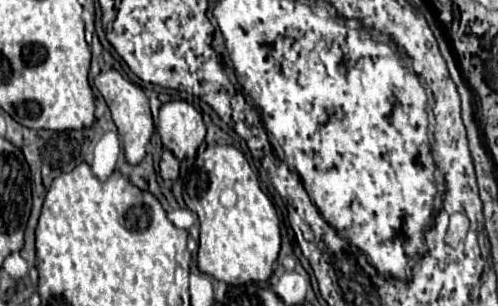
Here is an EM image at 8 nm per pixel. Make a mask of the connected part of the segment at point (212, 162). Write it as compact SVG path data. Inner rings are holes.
M210 145L207 146L206 151L204 151L202 155L198 155L198 157L194 159L194 165L188 169L188 179L186 179L186 205L188 205L190 211L198 213L198 219L200 219L198 269L200 269L202 273L206 273L206 275L210 275L210 277L214 277L214 279L218 279L218 281L224 281L224 283L228 283L228 285L238 285L238 283L246 283L246 281L260 281L260 283L264 283L264 281L268 281L268 279L272 277L274 263L276 263L278 253L280 253L280 219L278 219L278 215L276 215L276 209L274 209L272 201L262 193L262 189L260 189L260 185L258 185L258 179L256 179L256 175L252 173L252 169L250 169L246 157L242 155L236 147L232 147L232 145ZM224 189L232 189L232 191L236 193L236 205L234 205L234 207L224 207L224 205L220 203L220 193L222 193Z

